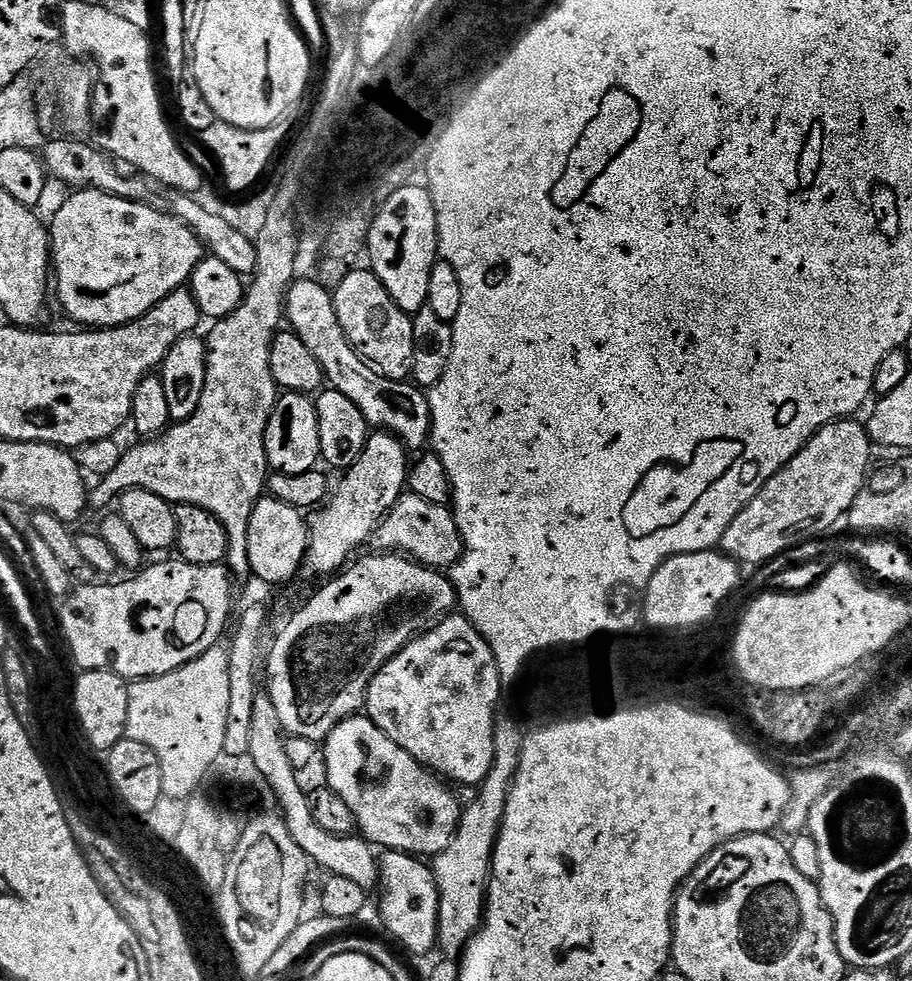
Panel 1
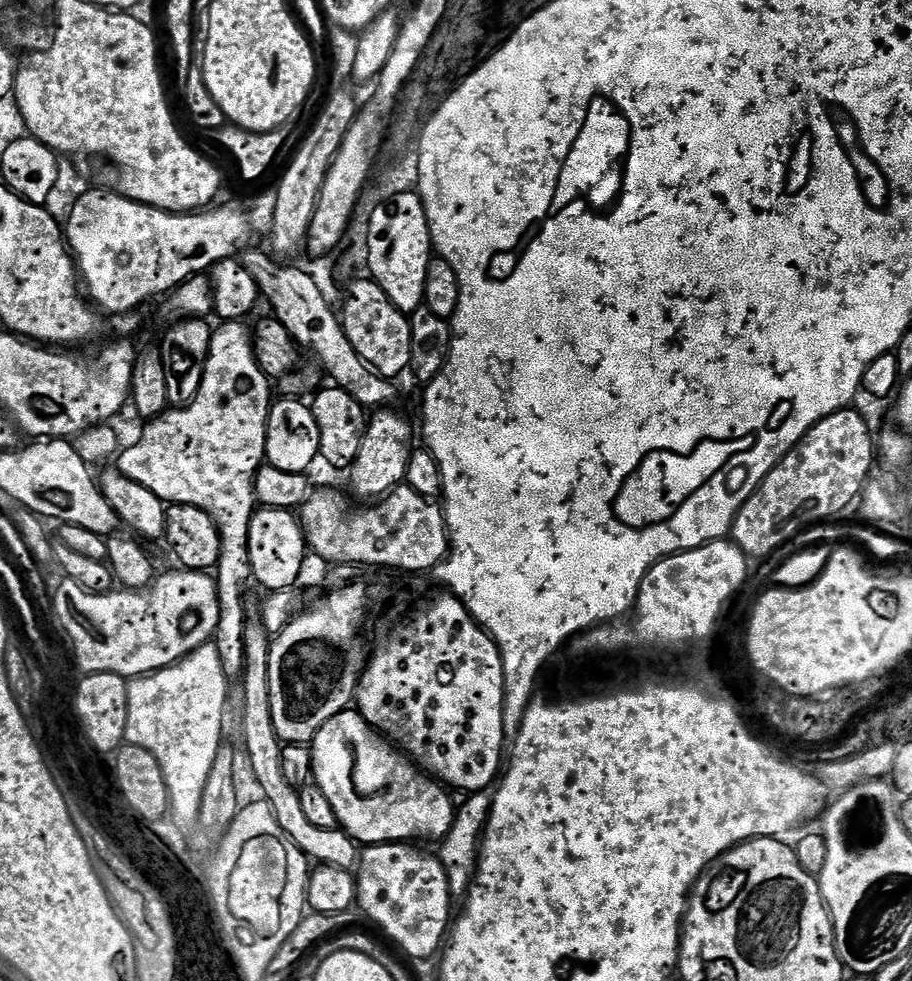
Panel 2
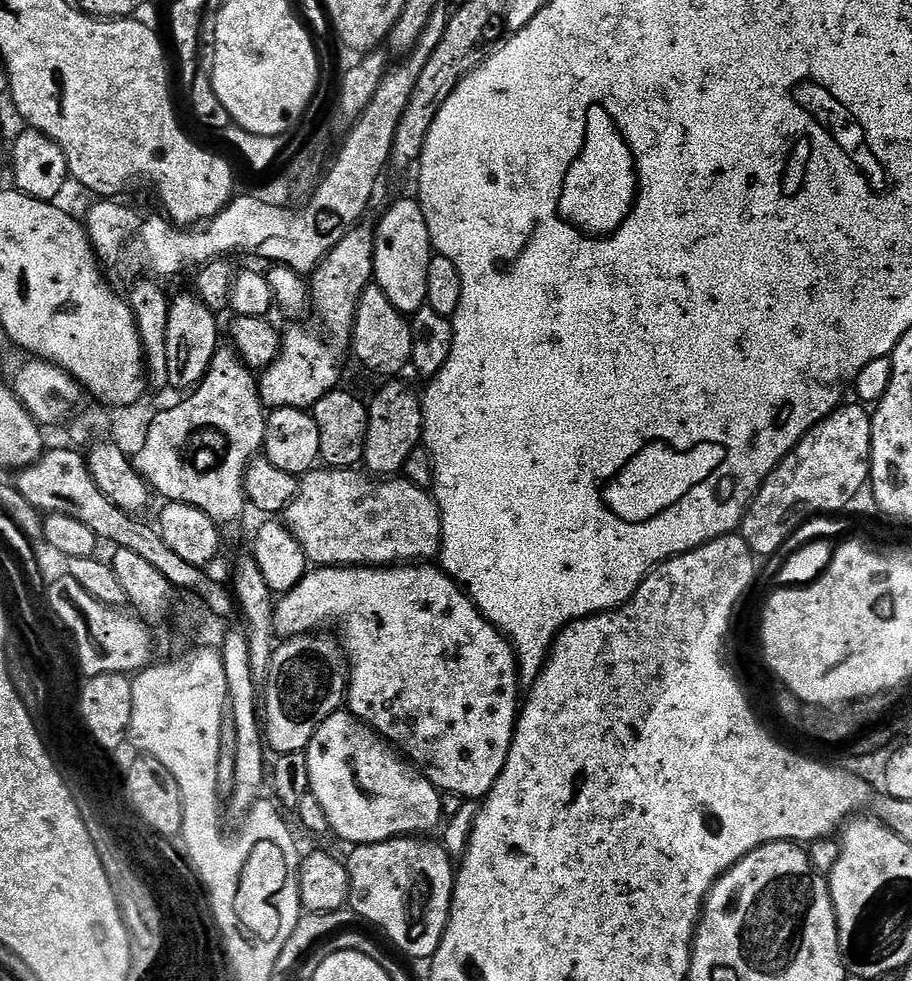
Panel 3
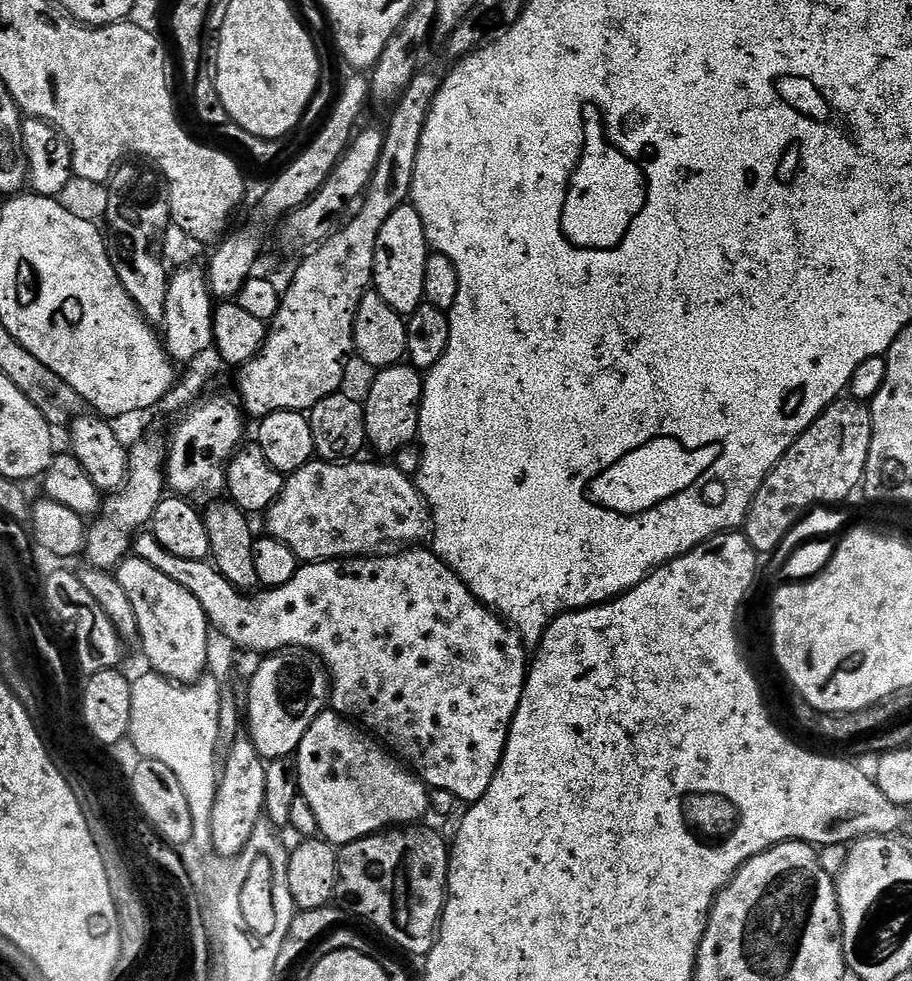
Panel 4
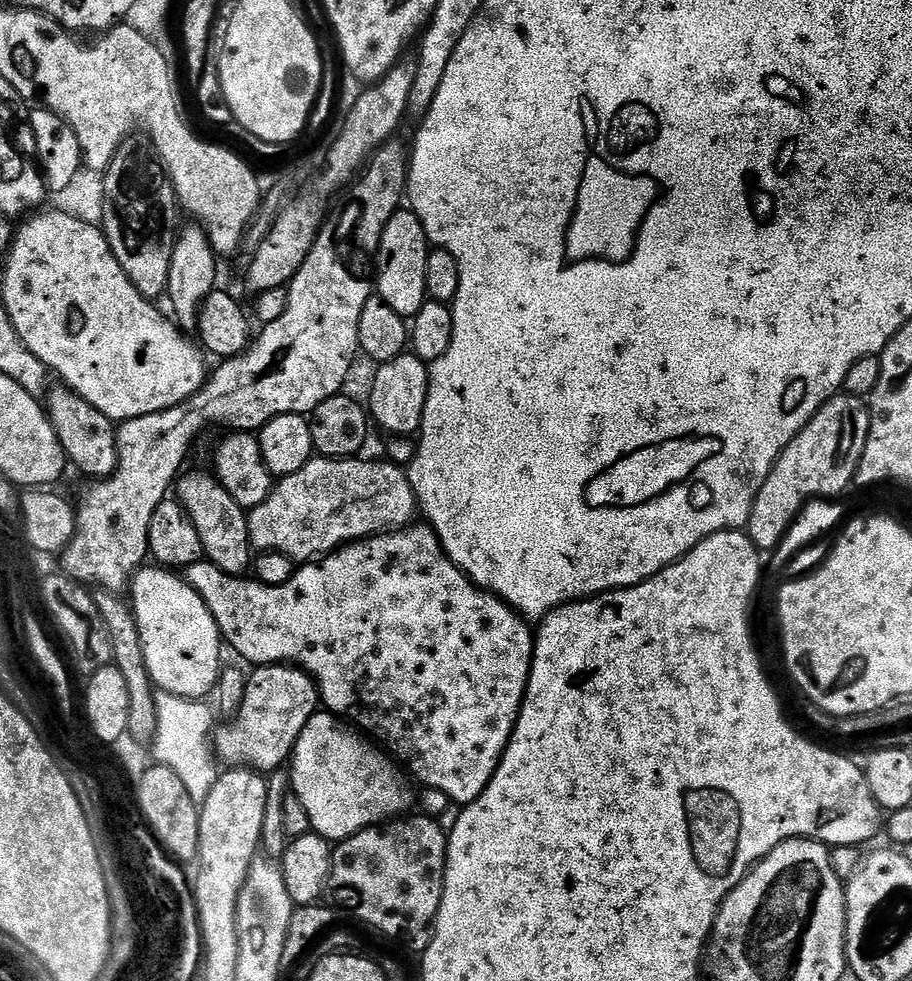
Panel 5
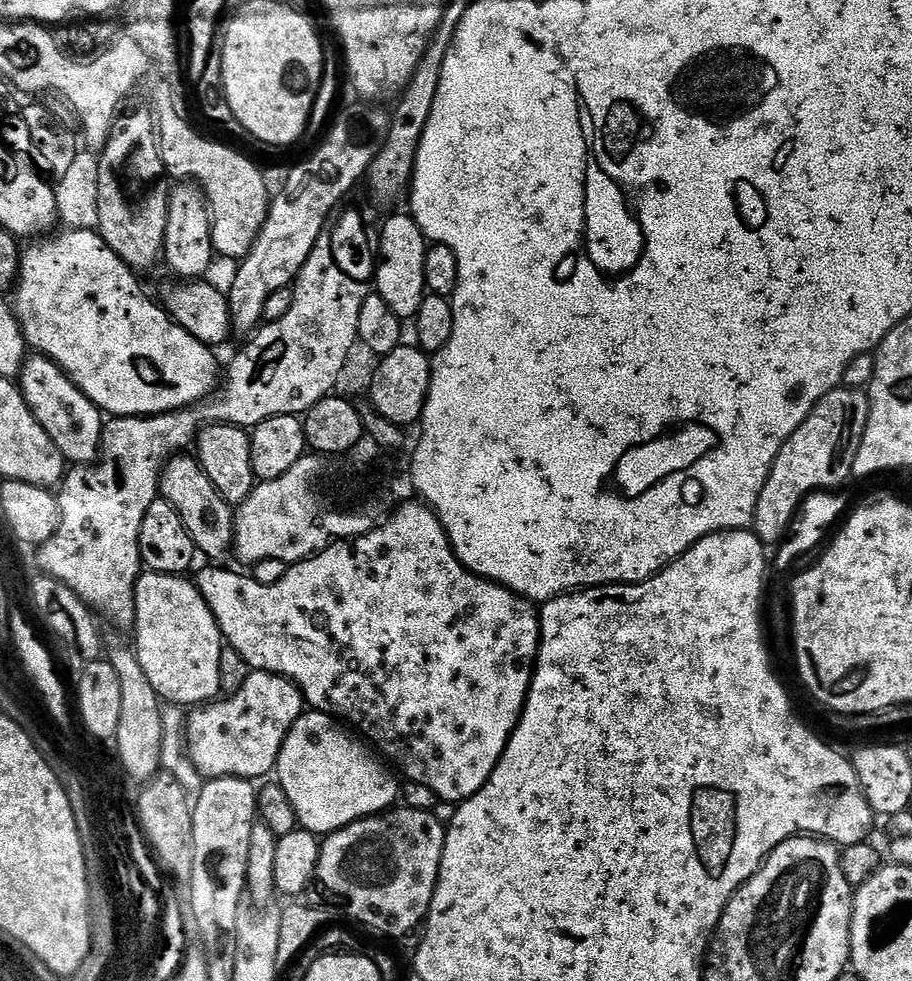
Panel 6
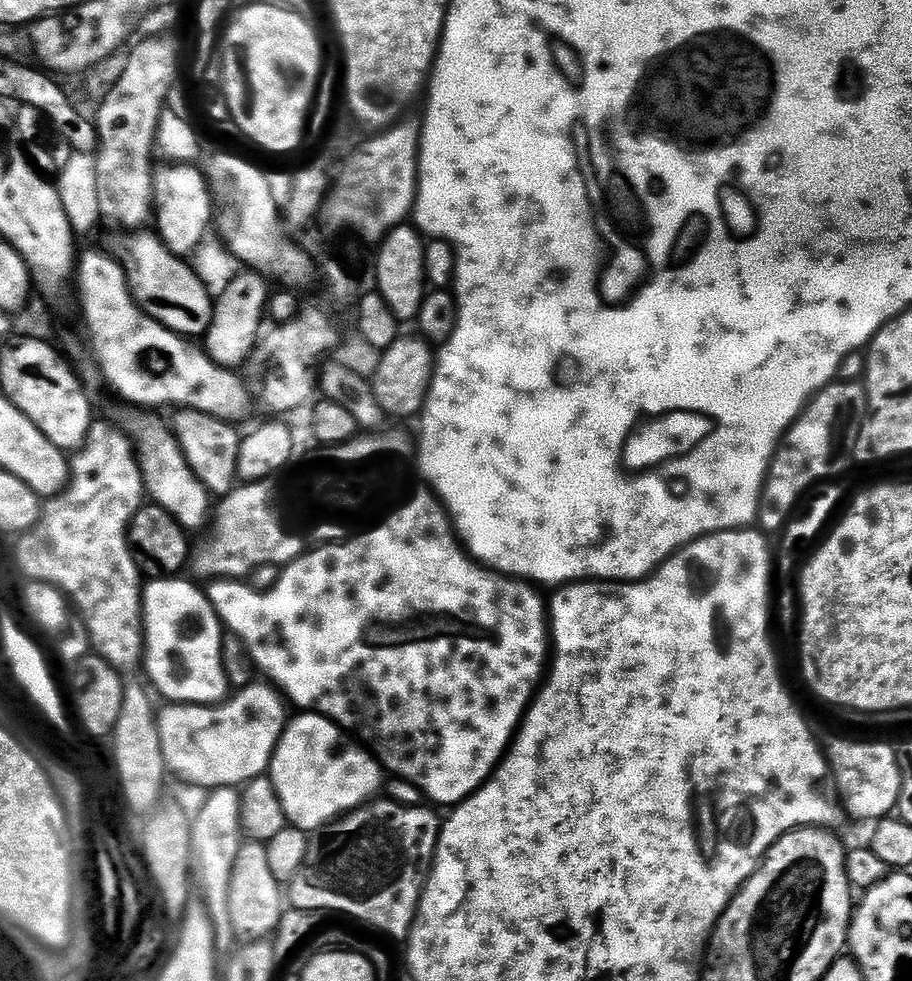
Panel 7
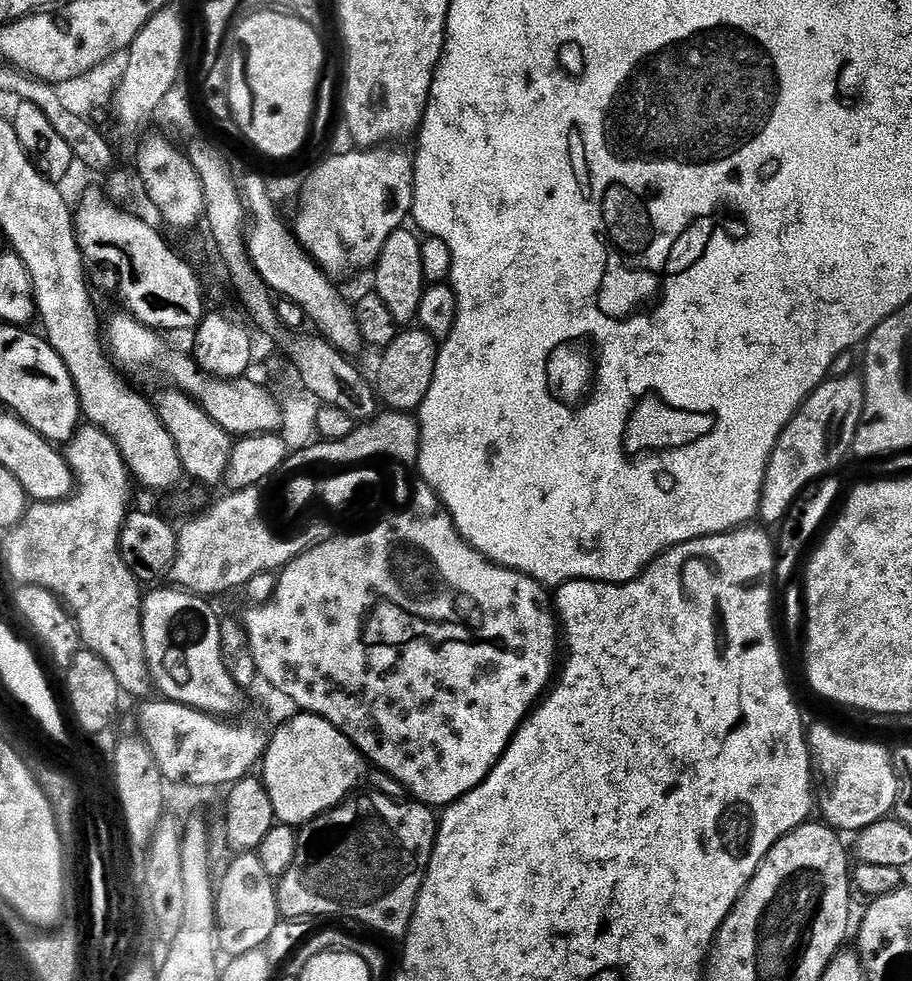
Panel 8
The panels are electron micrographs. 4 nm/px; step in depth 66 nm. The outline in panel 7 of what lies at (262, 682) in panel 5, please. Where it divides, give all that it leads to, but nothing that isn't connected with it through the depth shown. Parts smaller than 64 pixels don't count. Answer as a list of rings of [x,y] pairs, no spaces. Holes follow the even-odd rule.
[[[253,682],[247,688],[241,688],[231,698],[221,703],[188,704],[169,703],[168,709],[158,716],[160,737],[162,738],[162,754],[167,771],[181,776],[188,784],[197,784],[203,790],[213,788],[236,788],[248,783],[249,780],[265,775],[269,771],[272,755],[284,732],[286,700],[275,687],[267,683]]]

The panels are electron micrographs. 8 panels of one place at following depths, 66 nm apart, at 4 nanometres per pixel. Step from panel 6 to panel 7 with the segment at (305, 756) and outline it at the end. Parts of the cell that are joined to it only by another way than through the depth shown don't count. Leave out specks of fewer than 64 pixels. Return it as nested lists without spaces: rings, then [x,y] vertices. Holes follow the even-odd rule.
[[[296,714],[287,721],[272,755],[270,778],[289,825],[315,834],[381,795],[386,772],[379,760],[333,720],[319,714]]]

